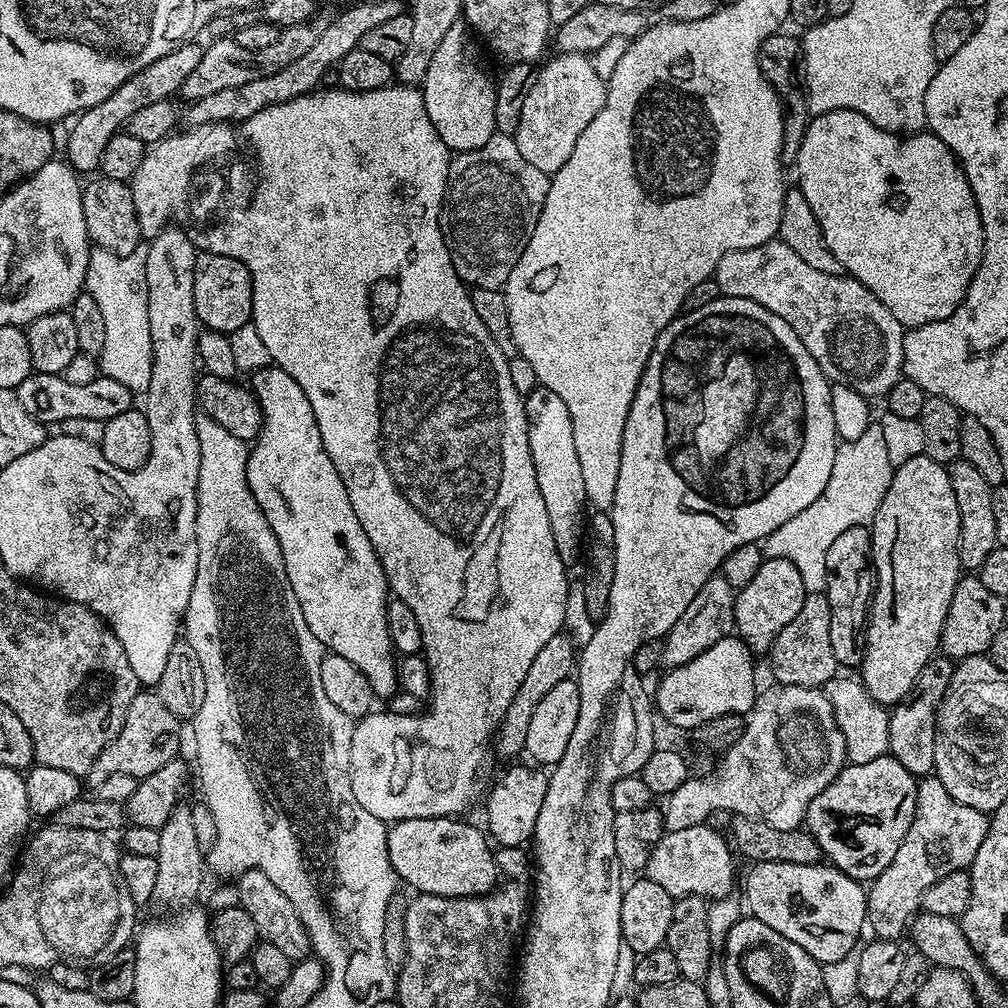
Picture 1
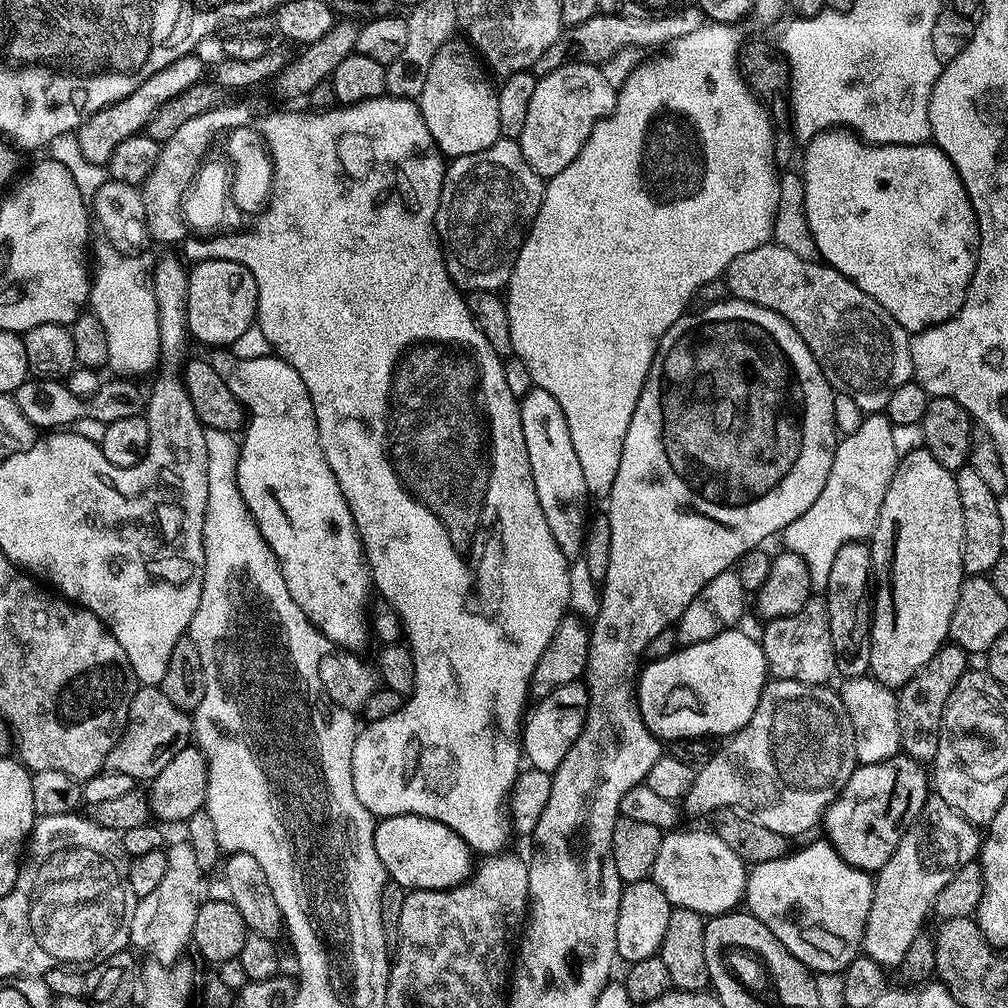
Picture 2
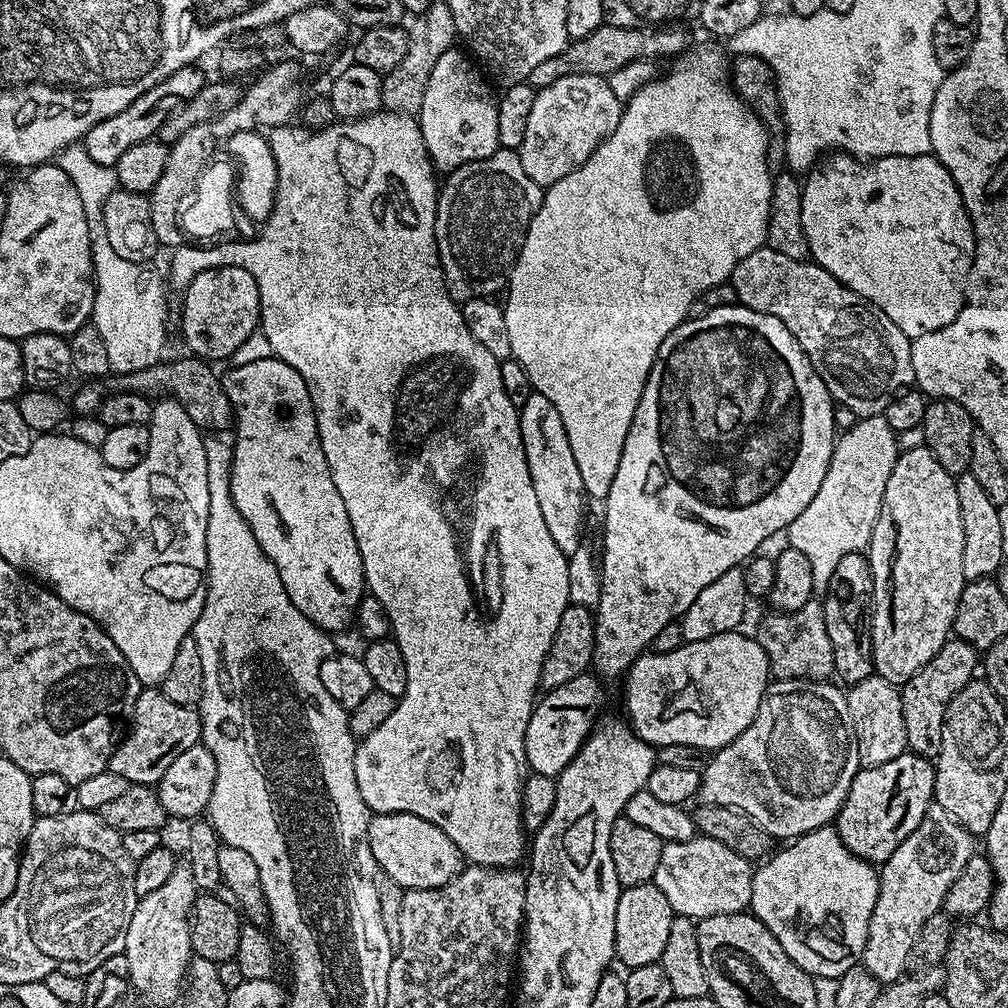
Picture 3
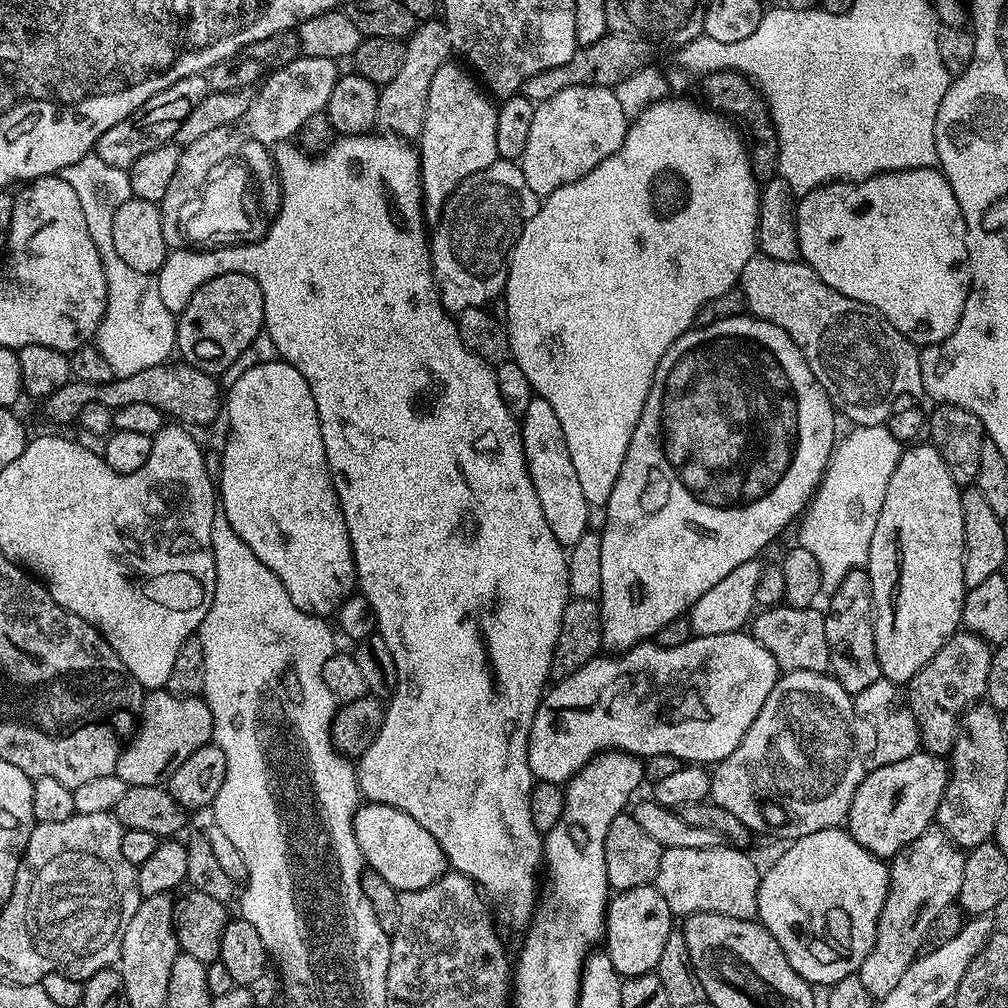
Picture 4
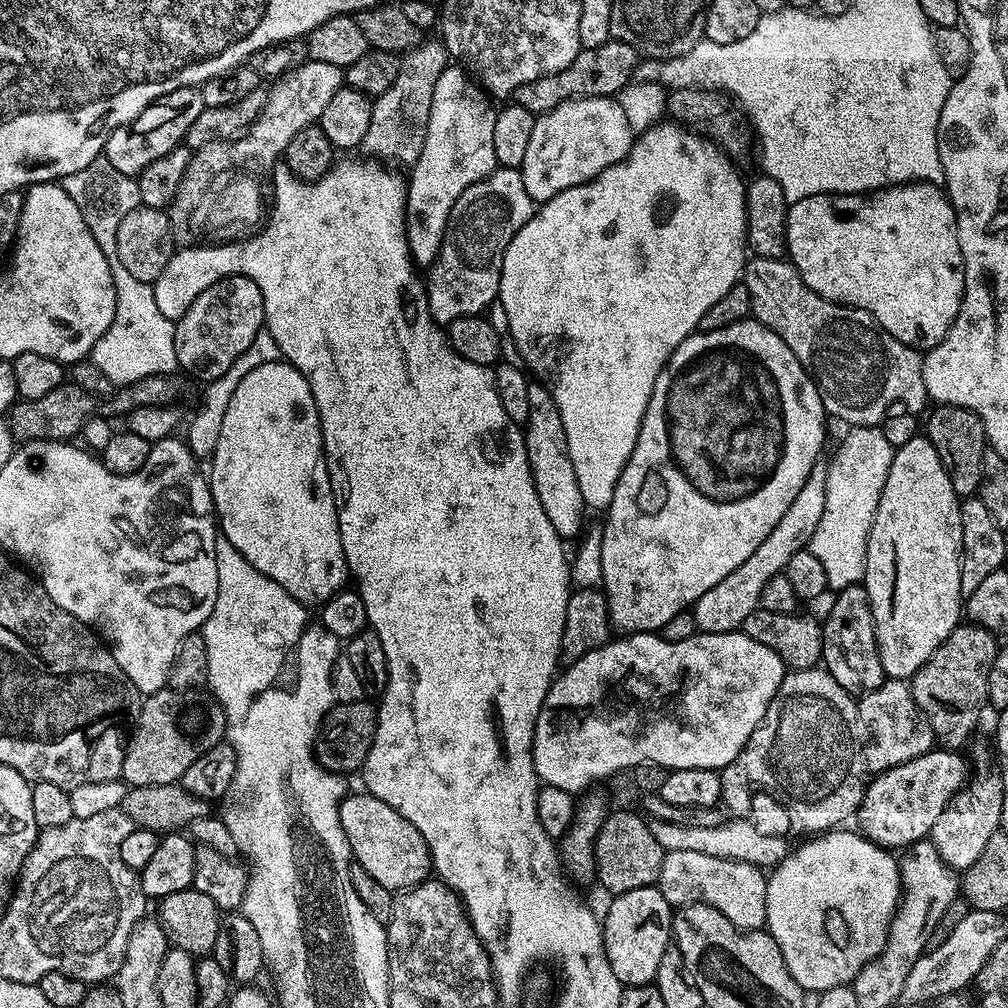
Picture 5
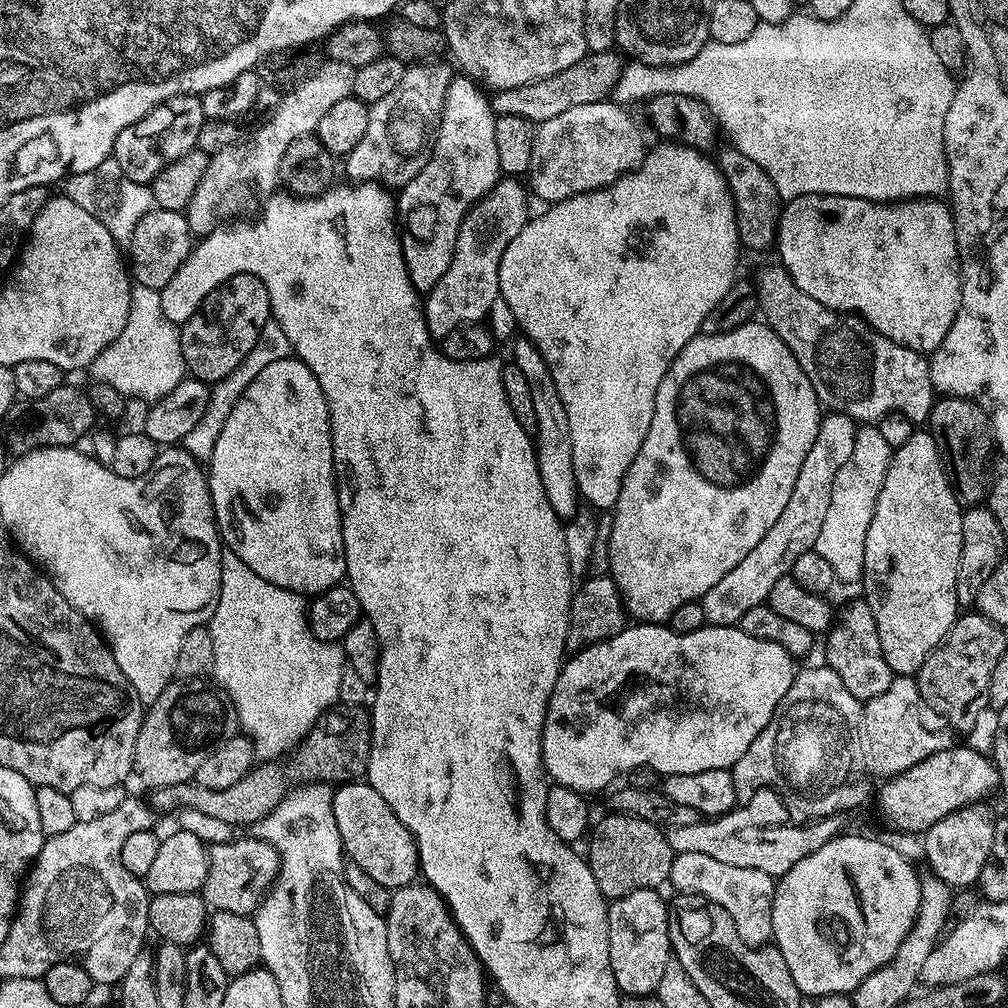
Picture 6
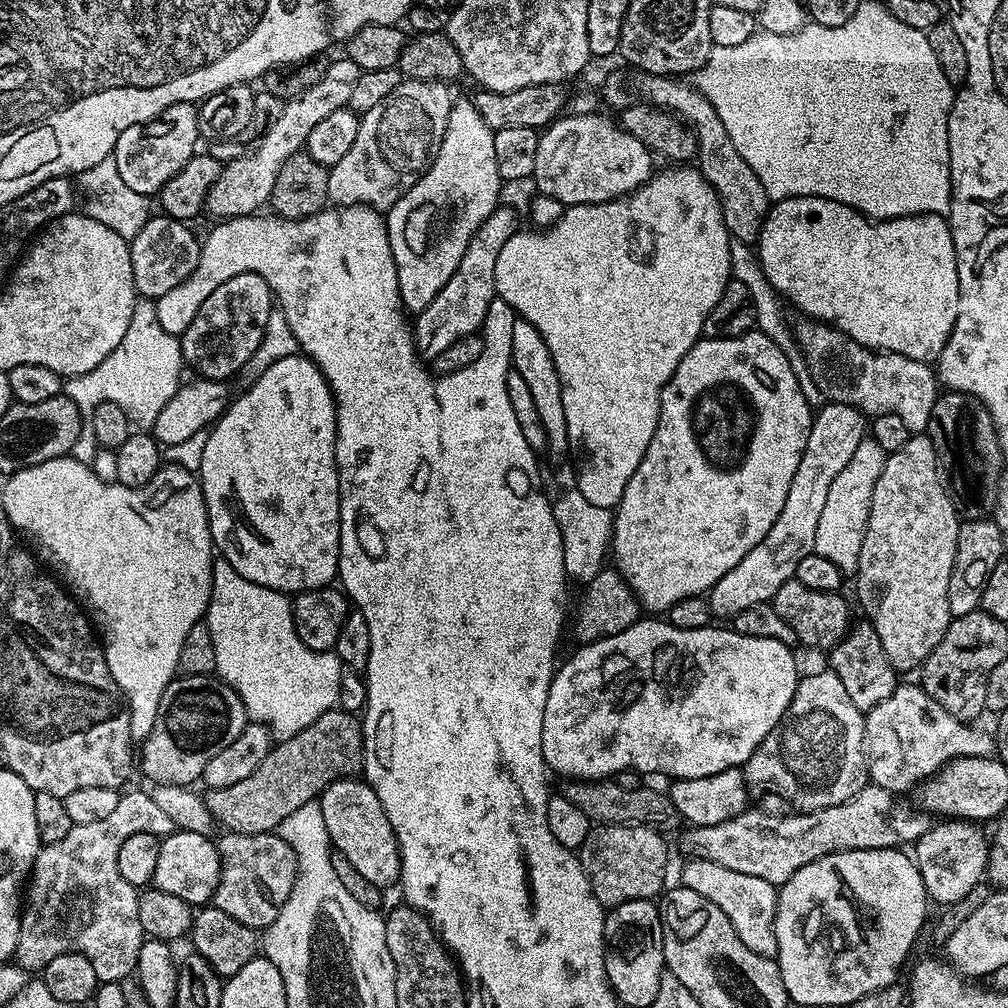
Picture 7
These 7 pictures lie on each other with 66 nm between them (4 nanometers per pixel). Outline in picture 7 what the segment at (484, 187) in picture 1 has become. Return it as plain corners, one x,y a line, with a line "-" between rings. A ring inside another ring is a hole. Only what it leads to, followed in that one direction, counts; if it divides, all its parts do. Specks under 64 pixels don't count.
497,206
482,222
482,226
478,226
470,238
470,246
466,246
466,254
462,254
462,262
458,262
458,270
450,274
450,282
446,282
446,286
436,292
434,302
430,302
430,306
426,306
426,310
415,317
416,351
425,361
435,361
436,356
458,342
458,338
479,333
480,323
489,319
490,305
497,299
494,266
502,246
506,246
506,242
510,242
510,238
518,231
515,214
504,207

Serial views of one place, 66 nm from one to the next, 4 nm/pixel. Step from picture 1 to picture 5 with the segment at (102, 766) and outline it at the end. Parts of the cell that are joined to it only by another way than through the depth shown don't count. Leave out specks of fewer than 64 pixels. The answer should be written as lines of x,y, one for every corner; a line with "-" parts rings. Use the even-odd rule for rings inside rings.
165,686
143,697
140,717
128,738
120,775
125,784
134,788
183,781
186,770
190,770
202,754
221,744
227,731
224,707
215,696
204,690
179,692

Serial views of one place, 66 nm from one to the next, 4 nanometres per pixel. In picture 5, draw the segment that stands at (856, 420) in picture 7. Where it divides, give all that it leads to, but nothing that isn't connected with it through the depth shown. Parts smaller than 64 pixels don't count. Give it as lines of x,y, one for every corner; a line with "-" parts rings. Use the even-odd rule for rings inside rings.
817,462
810,470
810,474
804,482
798,494
794,497
794,502
790,502
790,508
786,514
782,514
778,526
766,534
766,542
738,566
718,586
711,590
706,590
702,598
694,606
696,617
696,627
702,632
734,632
746,622
746,618
756,608
760,607
760,595
762,586
770,582
770,578
781,575
784,568
794,558
794,554
805,551
812,543
814,530
818,530
818,522
822,520
822,510
826,508
826,478
828,469
823,463

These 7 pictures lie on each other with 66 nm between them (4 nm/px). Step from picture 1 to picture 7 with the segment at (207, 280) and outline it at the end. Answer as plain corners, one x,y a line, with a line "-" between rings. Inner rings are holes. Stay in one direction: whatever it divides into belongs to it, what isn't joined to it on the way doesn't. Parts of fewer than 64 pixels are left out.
243,272
222,282
214,290
214,294
210,294
210,298
206,298
206,302
198,306
198,314
194,314
194,322
190,322
183,336
179,337
183,363
187,367
189,364
196,371
193,373
199,374
203,379
227,381
228,376
234,375
235,372
237,375
244,369
246,362
250,362
254,350
258,350
258,342
262,342
262,334
266,334
266,321
273,310
274,297
270,286
258,274

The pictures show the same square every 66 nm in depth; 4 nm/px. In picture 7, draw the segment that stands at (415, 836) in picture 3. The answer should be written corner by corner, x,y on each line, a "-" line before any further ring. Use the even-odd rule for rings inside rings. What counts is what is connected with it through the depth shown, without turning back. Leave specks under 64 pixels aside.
360,778
335,780
319,794
318,803
333,849
341,851
358,873
374,886
384,890
387,889
387,884
395,885
400,879
400,847
390,826
390,818
386,818
386,810
382,810
382,802
378,802
378,794
374,794
372,787

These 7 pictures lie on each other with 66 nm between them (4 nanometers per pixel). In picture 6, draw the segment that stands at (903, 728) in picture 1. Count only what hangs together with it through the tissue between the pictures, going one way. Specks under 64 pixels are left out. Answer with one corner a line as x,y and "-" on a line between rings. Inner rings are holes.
975,610
957,615
951,630
944,635
944,641
930,653
926,662
922,662
916,673
914,679
922,698
946,718
953,733
970,731
986,709
990,674
994,674
998,658
1006,651
1004,632
1001,625
990,622

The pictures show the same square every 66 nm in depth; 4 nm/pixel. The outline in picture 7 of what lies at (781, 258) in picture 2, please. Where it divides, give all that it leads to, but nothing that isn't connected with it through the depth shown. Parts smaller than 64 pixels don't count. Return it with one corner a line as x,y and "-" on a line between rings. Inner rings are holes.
811,318
801,319
801,324
795,325
795,338
804,354
812,379
818,383
821,393
829,401
837,404
850,404
869,417
882,414
898,414
902,422
906,422
909,433
927,433
930,414
934,410
934,402
938,395
938,376
932,372
927,363
914,358
906,358
902,354
893,352
881,352
871,348
864,348
858,342
854,342
845,332
839,332
830,324

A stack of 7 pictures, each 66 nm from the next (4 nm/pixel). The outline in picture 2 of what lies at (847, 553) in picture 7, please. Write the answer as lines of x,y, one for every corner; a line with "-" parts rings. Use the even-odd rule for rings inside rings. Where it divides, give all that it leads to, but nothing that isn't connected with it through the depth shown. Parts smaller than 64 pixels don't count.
865,415
858,430
847,433
837,443
834,462
830,466
830,478
822,494
818,494
814,506
810,506
806,514
794,518
794,522
784,528
783,547
806,562
813,589
827,589
834,554
838,554
842,545
871,537
876,529
882,498
886,498
886,490
894,478
896,465
900,463
901,453
896,452
896,435
897,429
887,416

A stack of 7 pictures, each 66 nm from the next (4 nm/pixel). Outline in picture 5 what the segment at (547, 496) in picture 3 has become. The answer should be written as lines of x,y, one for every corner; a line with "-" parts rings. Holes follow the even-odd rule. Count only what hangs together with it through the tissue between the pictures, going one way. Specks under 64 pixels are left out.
532,382
529,383
528,389
530,414
528,423
523,425
522,431
534,486
538,490
542,510
546,510
546,518
550,518
550,526
554,526
554,530
558,530
562,538
569,538
568,536
576,538
581,535
585,527
586,509
582,494
578,491
574,462
570,462
570,450
566,446
566,430
562,426
562,414
558,414
558,406
545,384

